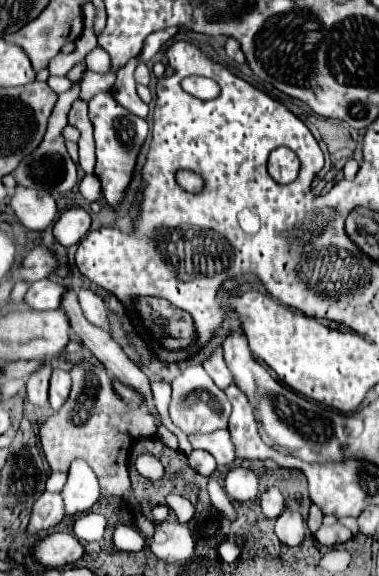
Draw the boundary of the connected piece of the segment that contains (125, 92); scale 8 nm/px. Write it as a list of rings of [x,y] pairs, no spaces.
[[[132,58],[118,74],[116,74],[116,84],[112,88],[112,94],[116,96],[116,102],[120,102],[126,110],[132,114],[146,118],[148,116],[148,104],[140,100],[136,94],[136,82],[134,82],[134,70],[140,64],[140,58]]]

